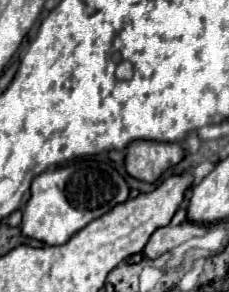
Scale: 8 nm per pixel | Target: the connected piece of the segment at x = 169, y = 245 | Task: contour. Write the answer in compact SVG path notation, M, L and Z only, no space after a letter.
M184 200L178 208L178 212L174 214L174 218L170 220L170 224L158 228L148 244L144 246L144 254L146 258L158 258L166 252L170 252L172 248L176 248L178 244L194 238L194 236L204 236L210 228L204 228L204 226L196 226L192 222L186 220L186 208L188 208L188 200Z

